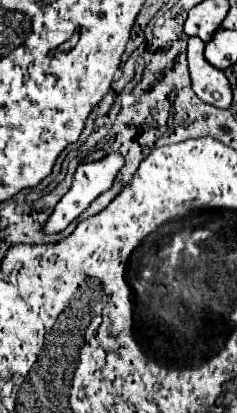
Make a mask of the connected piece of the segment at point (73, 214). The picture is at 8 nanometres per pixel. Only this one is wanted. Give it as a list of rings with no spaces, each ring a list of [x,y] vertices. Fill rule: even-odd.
[[[111,153],[95,163],[79,165],[73,177],[73,187],[67,191],[67,195],[63,195],[51,217],[43,223],[43,235],[55,235],[63,231],[73,219],[77,219],[89,207],[91,201],[95,201],[113,185],[121,165],[123,157],[117,153]]]

